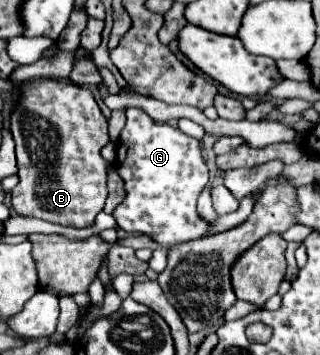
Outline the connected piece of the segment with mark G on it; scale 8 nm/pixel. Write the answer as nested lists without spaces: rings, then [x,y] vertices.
[[[131,107],[131,109],[127,109],[127,125],[125,125],[119,141],[115,143],[115,147],[117,147],[117,159],[113,165],[115,165],[117,173],[121,175],[121,179],[125,181],[127,195],[125,195],[123,203],[119,207],[115,207],[113,217],[123,231],[149,235],[159,247],[163,247],[163,249],[154,251],[149,260],[149,267],[155,269],[157,273],[161,273],[167,265],[167,251],[171,247],[207,237],[207,229],[211,225],[211,223],[205,223],[197,215],[197,197],[199,197],[201,189],[209,183],[209,169],[203,159],[201,143],[197,139],[185,135],[181,129],[175,129],[167,123],[155,123],[139,107]]]

